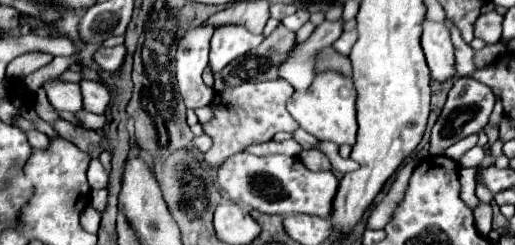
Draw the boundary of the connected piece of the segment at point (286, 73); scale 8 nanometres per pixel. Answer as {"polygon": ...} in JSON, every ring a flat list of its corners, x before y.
{"polygon":[[324,21,320,27,314,29,314,33,304,41,298,43,288,57,278,67,278,75,286,79,296,91,304,91,310,87,314,75,316,75,316,57,318,53,332,45,342,33,342,21]]}

